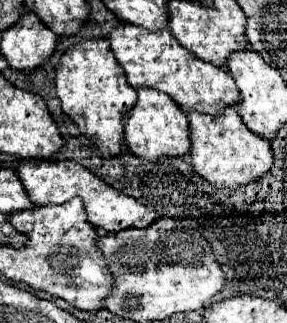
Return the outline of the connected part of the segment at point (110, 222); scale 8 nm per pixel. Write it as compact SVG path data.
M75 161L19 165L17 173L19 173L19 179L21 179L23 187L27 189L29 199L35 205L65 203L71 197L79 195L85 203L89 223L99 227L99 229L105 229L107 233L117 233L117 231L123 231L123 229L129 229L129 227L137 227L137 229L145 227L145 223L143 223L143 205L137 199L133 199L133 197L117 191L115 187L107 185L101 177L97 177L95 173L91 173L89 169L85 169L83 165L79 165Z

